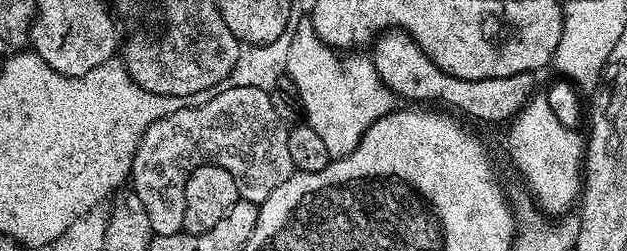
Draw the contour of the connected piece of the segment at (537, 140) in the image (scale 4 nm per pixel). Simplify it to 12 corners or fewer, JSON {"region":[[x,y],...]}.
{"region":[[542,95],[514,116],[511,157],[547,212],[580,200],[579,137]]}

